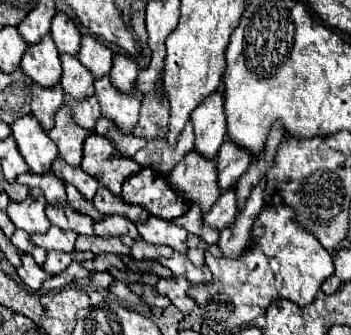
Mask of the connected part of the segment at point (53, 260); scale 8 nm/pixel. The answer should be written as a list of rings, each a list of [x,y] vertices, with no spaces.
[[[47,252],[47,260],[43,264],[45,272],[49,274],[57,274],[57,272],[63,272],[73,260],[77,262],[83,262],[87,258],[93,258],[91,252]]]

